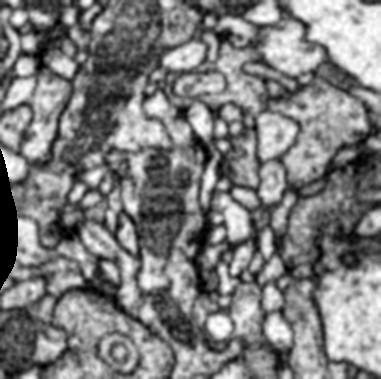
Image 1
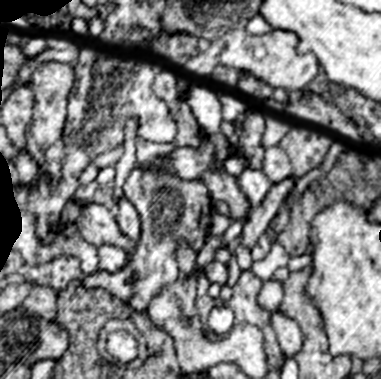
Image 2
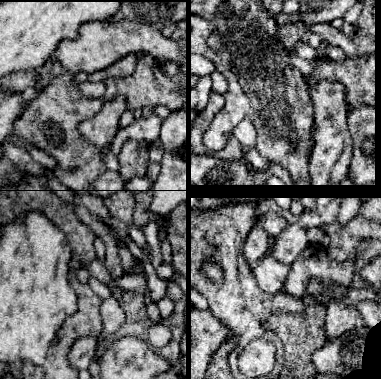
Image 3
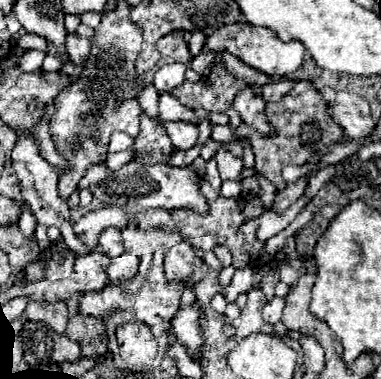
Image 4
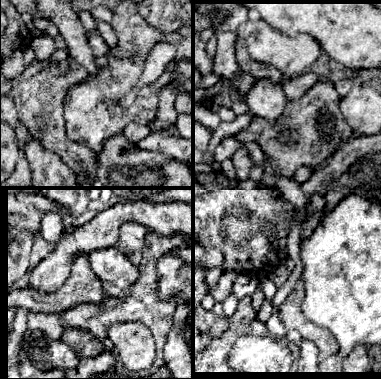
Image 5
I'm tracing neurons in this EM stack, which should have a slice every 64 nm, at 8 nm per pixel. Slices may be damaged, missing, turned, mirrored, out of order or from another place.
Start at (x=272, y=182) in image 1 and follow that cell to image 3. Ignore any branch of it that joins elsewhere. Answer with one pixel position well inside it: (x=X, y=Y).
(x=109, y=183)

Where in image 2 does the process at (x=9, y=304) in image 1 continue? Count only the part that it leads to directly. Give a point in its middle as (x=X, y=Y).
(x=12, y=296)

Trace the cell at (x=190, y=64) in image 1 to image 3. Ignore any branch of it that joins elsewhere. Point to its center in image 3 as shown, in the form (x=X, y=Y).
(x=98, y=44)

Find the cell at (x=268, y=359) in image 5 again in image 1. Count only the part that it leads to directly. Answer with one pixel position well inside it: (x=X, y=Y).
(x=170, y=317)

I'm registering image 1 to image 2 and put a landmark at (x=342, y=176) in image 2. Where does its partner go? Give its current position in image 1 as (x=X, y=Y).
(x=338, y=193)

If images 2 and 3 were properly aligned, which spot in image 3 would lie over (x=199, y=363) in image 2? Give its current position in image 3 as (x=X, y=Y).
(x=178, y=373)

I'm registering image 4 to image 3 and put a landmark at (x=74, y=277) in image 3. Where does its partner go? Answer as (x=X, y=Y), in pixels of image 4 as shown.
(x=313, y=271)

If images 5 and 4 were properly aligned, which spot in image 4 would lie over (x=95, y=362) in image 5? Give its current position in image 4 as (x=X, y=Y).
(x=99, y=358)

